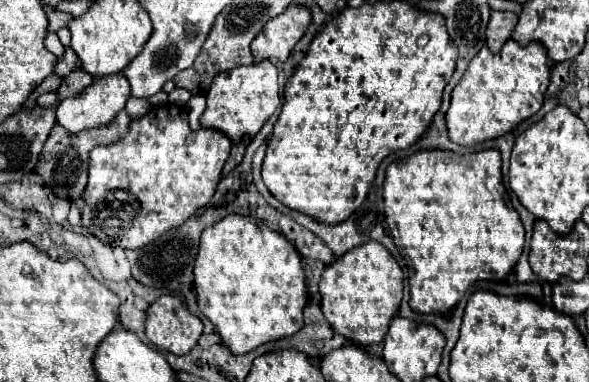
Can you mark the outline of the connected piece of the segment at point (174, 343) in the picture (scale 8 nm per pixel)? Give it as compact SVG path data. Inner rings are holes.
M161 296L147 308L147 338L159 350L185 356L199 340L203 324L177 296Z

